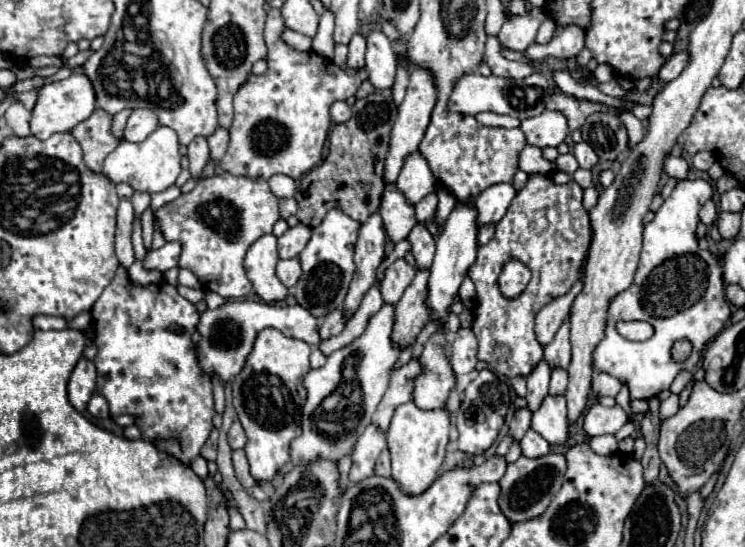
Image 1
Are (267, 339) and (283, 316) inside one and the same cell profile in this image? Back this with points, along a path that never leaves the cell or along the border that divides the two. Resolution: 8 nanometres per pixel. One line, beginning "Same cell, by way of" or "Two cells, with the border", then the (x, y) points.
Two cells, with the border (230, 382), (243, 370), (255, 337), (263, 329), (269, 327), (276, 328), (283, 335), (305, 341), (305, 343), (312, 347)

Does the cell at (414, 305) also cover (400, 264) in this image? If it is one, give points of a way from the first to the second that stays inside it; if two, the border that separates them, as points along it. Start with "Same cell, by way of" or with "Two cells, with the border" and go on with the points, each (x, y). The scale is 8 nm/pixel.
Two cells, with the border (395, 304), (399, 302), (399, 299), (402, 299), (403, 293), (407, 290), (407, 287), (413, 282), (417, 269)

